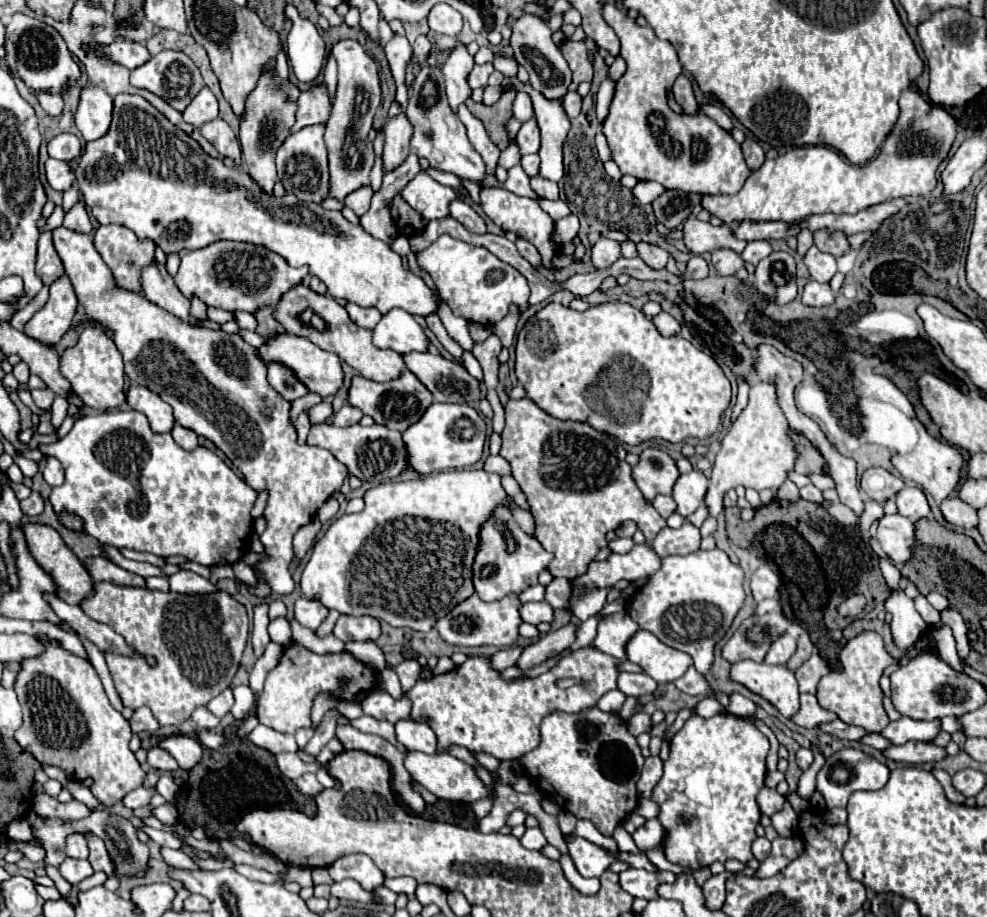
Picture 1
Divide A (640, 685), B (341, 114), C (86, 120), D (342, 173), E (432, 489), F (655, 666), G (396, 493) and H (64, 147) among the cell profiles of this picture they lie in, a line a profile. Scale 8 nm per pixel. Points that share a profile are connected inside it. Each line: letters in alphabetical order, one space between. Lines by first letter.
A
B D
C
E G
F
H

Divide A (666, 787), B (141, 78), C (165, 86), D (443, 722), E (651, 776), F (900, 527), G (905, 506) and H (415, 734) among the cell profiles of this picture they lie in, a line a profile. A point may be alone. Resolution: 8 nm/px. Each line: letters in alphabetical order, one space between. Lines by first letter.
A
B C
D
E
F
G
H

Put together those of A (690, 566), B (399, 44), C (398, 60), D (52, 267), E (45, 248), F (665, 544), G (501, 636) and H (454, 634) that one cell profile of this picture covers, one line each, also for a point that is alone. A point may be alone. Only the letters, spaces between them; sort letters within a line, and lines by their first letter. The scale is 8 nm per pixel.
A
B C
D E
F
G H

